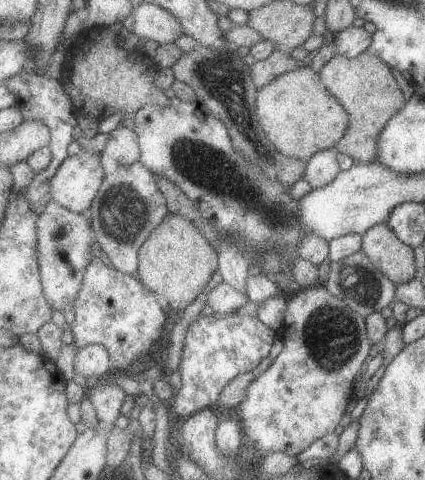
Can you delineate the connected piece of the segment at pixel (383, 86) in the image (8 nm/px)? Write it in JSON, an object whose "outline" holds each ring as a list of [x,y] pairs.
{"outline":[[[365,51],[350,59],[336,54],[321,67],[318,75],[327,92],[347,111],[345,134],[333,148],[338,154],[350,156],[354,163],[373,163],[377,154],[377,136],[384,124],[406,103],[388,65]]]}

